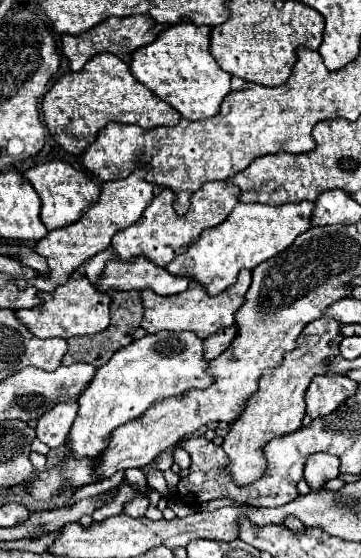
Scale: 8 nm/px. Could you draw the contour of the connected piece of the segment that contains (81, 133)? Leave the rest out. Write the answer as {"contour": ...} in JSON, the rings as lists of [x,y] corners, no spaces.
{"contour":[[[98,53],[82,71],[60,77],[44,95],[42,113],[54,141],[75,156],[80,156],[96,140],[98,131],[110,121],[138,123],[142,129],[176,125],[180,121],[180,113],[154,95],[146,85],[136,81],[130,67],[112,53]]]}

